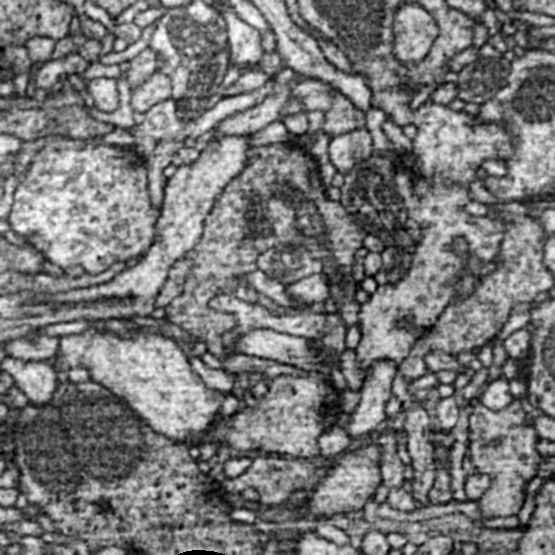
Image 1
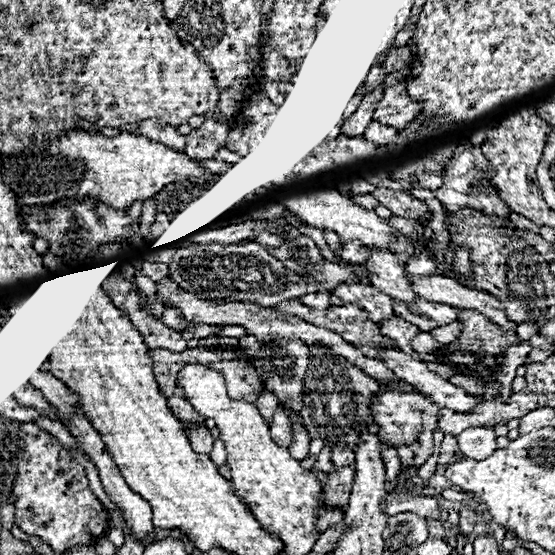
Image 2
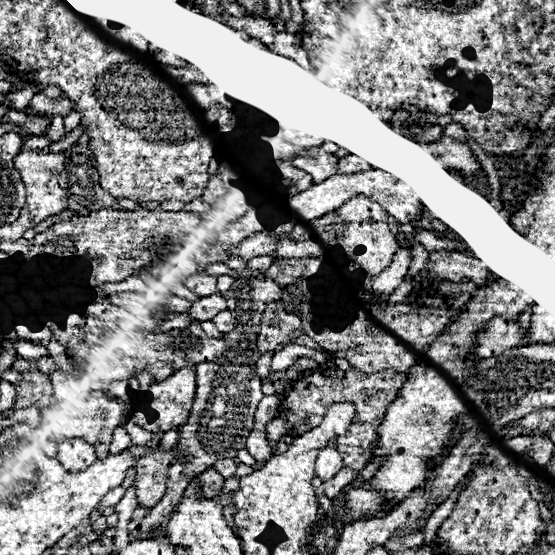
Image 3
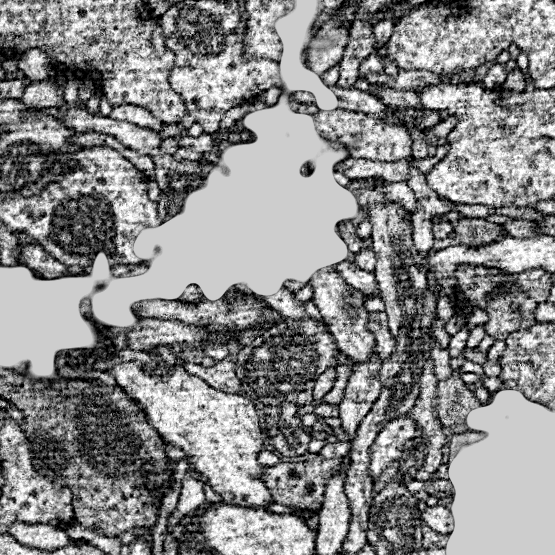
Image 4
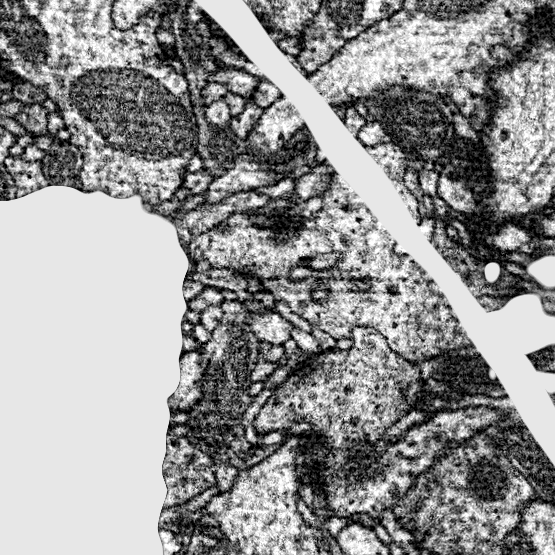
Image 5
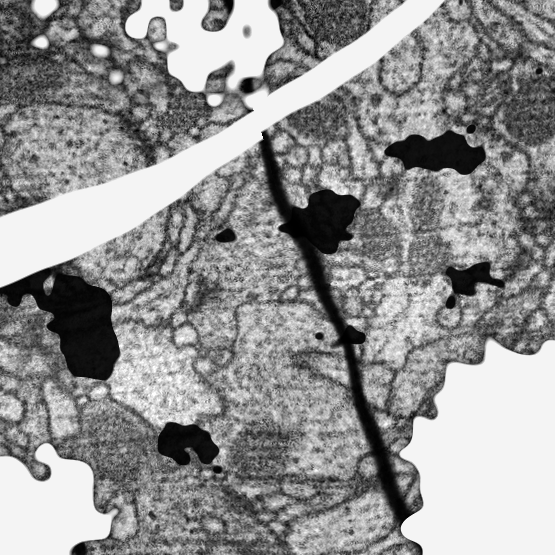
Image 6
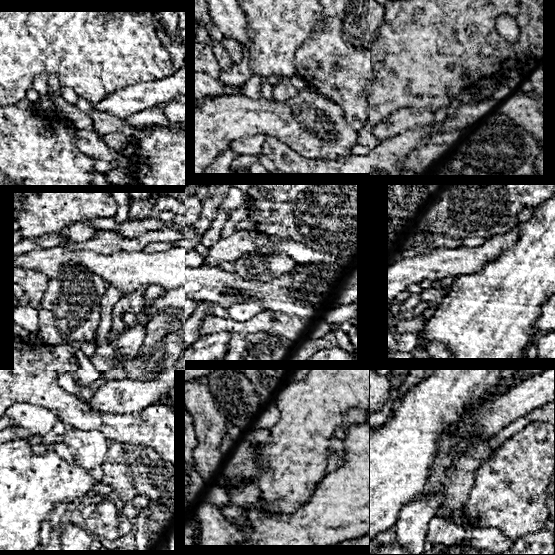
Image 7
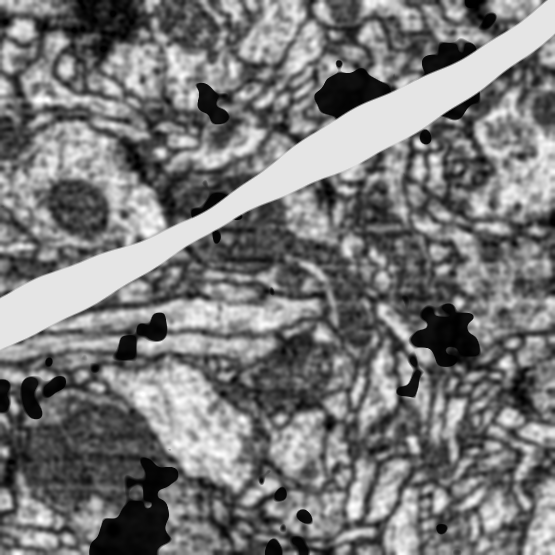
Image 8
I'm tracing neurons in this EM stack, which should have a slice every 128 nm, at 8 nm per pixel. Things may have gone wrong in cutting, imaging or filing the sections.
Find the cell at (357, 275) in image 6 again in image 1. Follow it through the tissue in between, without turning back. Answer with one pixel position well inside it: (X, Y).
(278, 200)

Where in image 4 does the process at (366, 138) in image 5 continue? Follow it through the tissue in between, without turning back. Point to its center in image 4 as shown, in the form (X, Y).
(137, 115)

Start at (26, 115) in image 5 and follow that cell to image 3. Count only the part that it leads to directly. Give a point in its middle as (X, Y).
(38, 125)

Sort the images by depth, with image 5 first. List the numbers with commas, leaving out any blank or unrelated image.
5, 3, 2, 7, 4, 8, 1, 6

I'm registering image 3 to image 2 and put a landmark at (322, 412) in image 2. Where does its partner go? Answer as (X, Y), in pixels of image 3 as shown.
(233, 424)

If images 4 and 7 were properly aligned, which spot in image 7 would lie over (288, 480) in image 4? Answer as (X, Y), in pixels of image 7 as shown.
(253, 459)

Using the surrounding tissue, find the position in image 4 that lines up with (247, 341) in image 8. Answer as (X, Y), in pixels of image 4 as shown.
(241, 331)

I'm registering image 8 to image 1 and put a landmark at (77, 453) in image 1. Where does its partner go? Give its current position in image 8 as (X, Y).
(85, 467)

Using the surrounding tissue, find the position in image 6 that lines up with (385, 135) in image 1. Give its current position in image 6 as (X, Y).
(379, 164)

